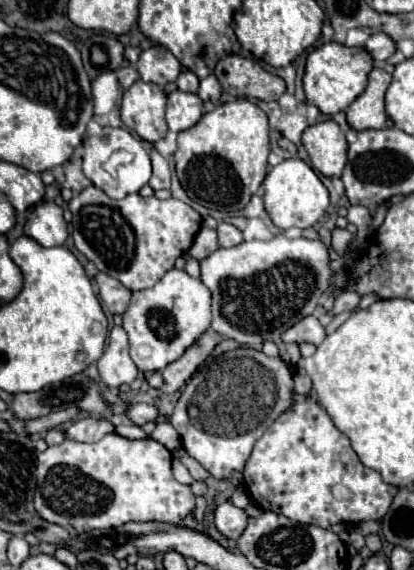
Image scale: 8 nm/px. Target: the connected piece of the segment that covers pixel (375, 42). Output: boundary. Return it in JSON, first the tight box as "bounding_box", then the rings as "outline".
{"bounding_box":[364,33,396,61],"outline":[[[374,33],[364,43],[364,49],[370,53],[372,61],[386,61],[388,57],[394,55],[396,45],[394,45],[394,41],[386,33]]]}

